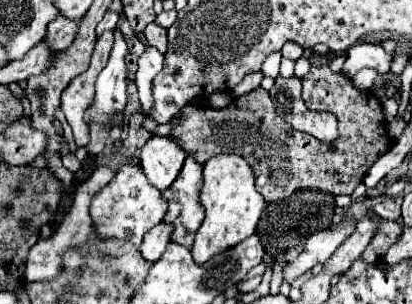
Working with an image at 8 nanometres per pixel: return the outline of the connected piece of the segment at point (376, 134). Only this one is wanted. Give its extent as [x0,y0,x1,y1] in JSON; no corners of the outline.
[304,65,390,195]

